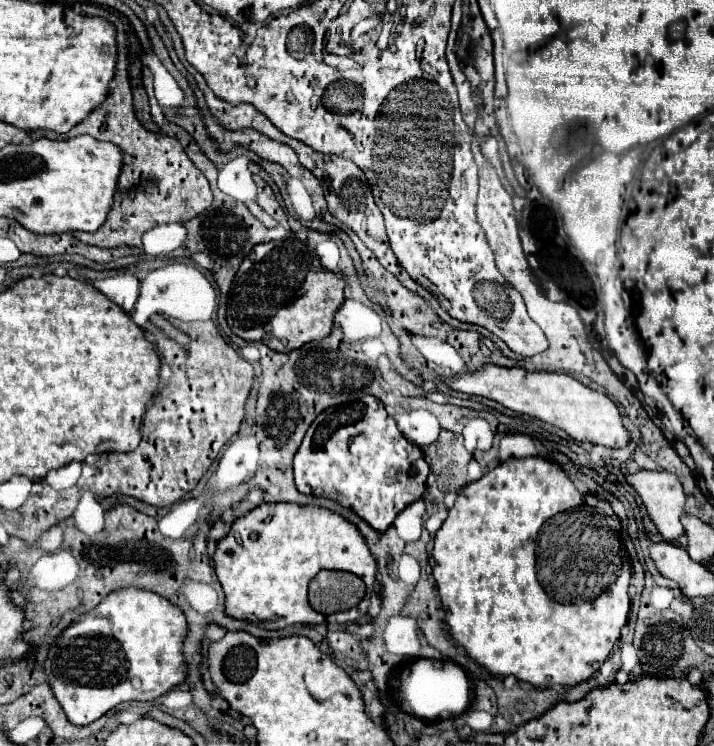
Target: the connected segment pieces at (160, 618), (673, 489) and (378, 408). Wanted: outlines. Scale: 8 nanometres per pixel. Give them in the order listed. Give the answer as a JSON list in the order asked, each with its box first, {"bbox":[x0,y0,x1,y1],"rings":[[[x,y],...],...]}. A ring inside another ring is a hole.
[{"bbox":[44,588,188,726],"rings":[[[138,588],[116,590],[108,594],[94,610],[80,616],[72,626],[68,626],[68,630],[64,630],[64,634],[54,640],[48,660],[44,662],[46,680],[70,722],[86,726],[122,702],[154,700],[182,684],[188,676],[188,664],[184,660],[186,632],[188,622],[184,612],[178,606],[172,606],[172,602],[160,594]]]},{"bbox":[626,470,686,542],"rings":[[[660,470],[626,474],[626,480],[636,488],[640,498],[644,500],[650,518],[654,520],[664,540],[674,542],[684,536],[684,526],[680,526],[680,518],[686,514],[686,494],[680,478],[676,480],[674,474]]]},{"bbox":[294,396,428,532],"rings":[[[374,396],[324,410],[294,456],[296,488],[302,494],[330,496],[340,506],[352,508],[378,532],[388,530],[406,506],[422,498],[428,472],[422,450],[402,436],[394,418]]]}]

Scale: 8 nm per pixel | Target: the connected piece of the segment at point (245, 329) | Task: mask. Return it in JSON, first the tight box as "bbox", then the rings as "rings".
{"bbox":[228,240,346,352],"rings":[[[274,240],[258,244],[242,262],[228,298],[228,324],[248,342],[264,342],[272,350],[292,352],[306,342],[326,338],[334,314],[344,304],[346,280],[330,272],[300,240]]]}

